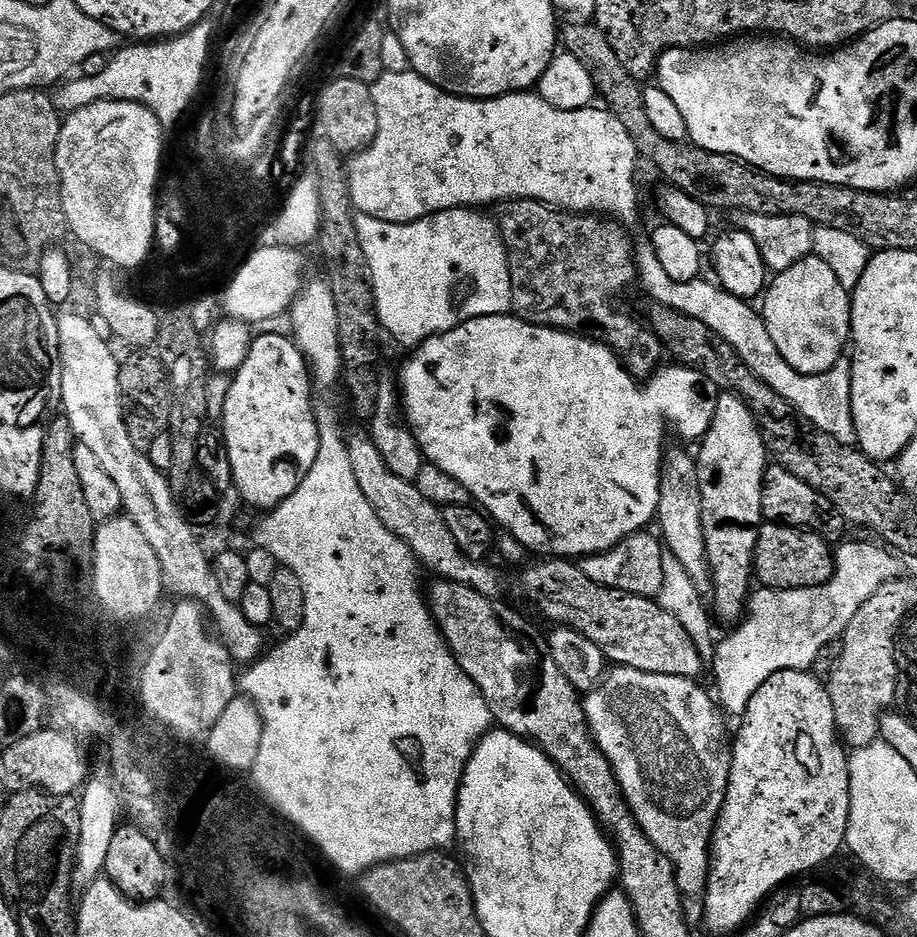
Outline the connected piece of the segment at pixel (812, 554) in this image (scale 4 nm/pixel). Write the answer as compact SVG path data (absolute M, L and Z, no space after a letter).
M761 523L756 553L754 576L766 588L800 588L822 586L832 576L834 552L829 541L803 528L788 528L785 524Z

